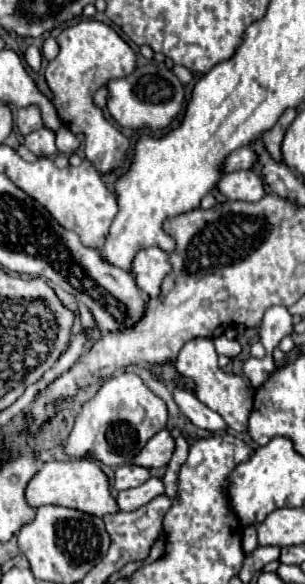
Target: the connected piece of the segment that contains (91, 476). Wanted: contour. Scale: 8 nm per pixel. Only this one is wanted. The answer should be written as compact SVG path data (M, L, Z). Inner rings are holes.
M78 459L78 461L48 461L44 463L38 473L30 479L26 487L26 501L32 509L42 505L62 505L80 509L90 515L104 517L108 513L116 513L118 505L116 499L110 495L108 477L92 459Z

